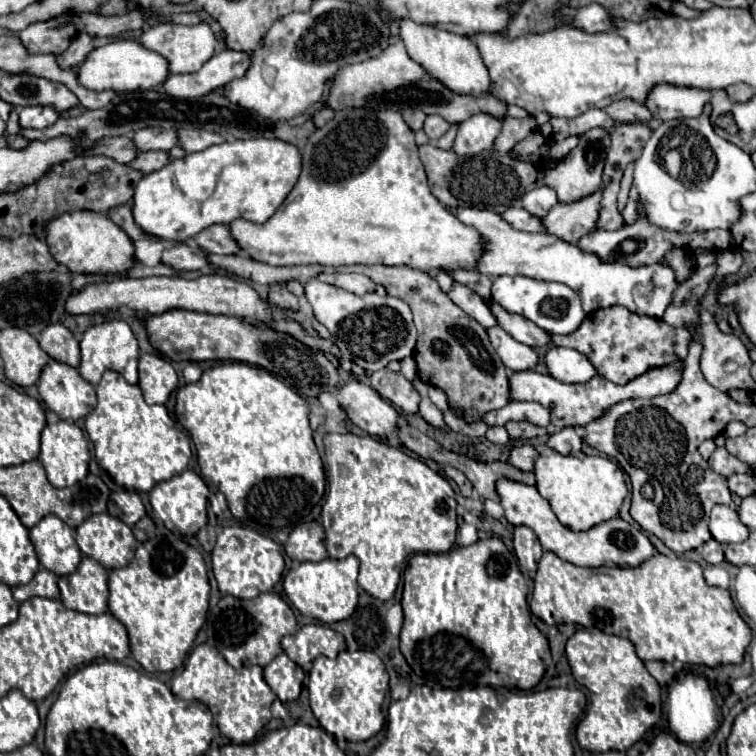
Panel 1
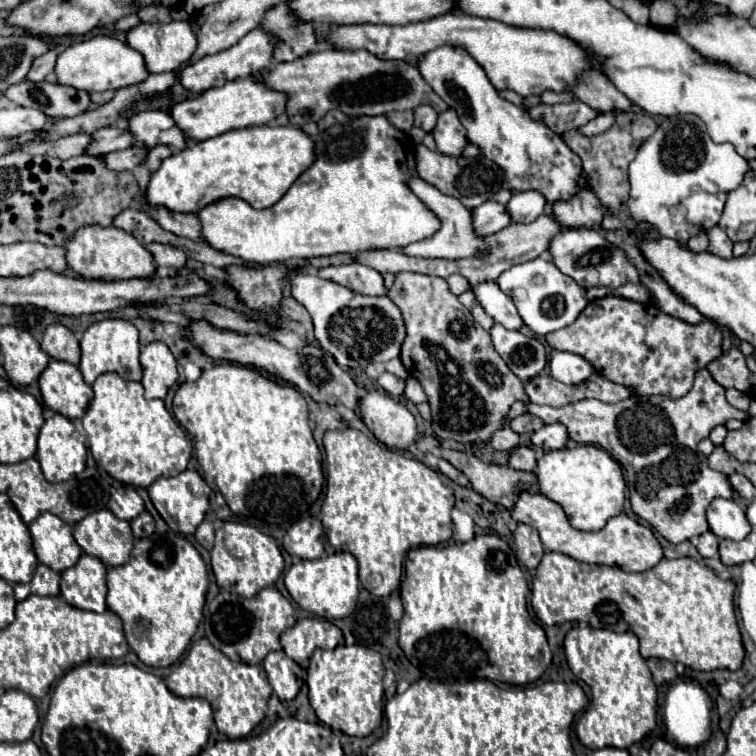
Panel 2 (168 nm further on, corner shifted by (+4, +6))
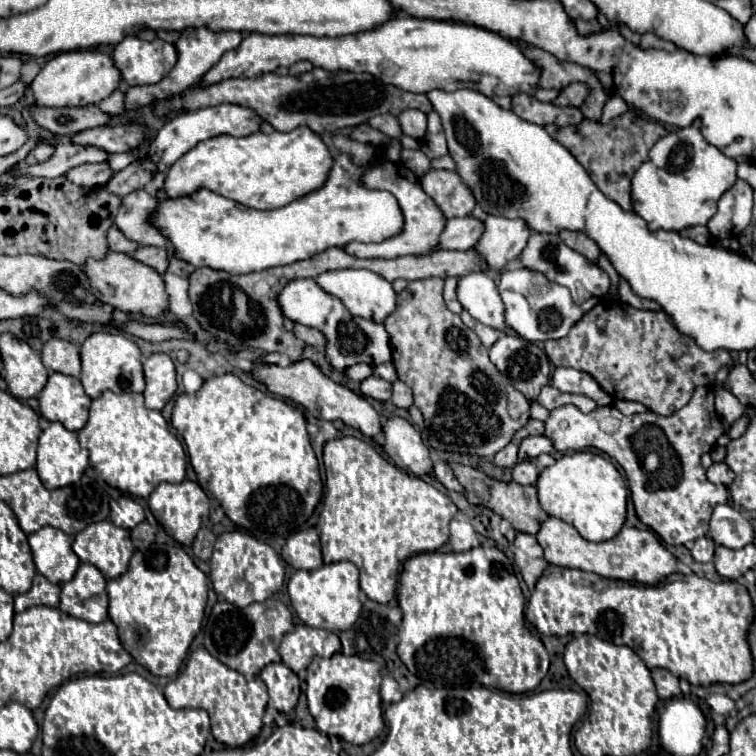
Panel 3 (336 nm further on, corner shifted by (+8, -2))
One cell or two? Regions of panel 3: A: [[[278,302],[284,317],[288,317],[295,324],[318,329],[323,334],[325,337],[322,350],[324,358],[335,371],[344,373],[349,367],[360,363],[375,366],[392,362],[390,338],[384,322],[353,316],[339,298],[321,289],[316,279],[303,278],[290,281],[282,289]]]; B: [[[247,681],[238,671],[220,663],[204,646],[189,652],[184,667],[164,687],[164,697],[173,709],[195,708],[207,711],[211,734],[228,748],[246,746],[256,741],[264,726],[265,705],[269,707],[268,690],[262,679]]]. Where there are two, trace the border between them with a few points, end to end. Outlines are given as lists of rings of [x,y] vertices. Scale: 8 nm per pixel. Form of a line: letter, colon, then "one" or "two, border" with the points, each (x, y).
A: one
B: one

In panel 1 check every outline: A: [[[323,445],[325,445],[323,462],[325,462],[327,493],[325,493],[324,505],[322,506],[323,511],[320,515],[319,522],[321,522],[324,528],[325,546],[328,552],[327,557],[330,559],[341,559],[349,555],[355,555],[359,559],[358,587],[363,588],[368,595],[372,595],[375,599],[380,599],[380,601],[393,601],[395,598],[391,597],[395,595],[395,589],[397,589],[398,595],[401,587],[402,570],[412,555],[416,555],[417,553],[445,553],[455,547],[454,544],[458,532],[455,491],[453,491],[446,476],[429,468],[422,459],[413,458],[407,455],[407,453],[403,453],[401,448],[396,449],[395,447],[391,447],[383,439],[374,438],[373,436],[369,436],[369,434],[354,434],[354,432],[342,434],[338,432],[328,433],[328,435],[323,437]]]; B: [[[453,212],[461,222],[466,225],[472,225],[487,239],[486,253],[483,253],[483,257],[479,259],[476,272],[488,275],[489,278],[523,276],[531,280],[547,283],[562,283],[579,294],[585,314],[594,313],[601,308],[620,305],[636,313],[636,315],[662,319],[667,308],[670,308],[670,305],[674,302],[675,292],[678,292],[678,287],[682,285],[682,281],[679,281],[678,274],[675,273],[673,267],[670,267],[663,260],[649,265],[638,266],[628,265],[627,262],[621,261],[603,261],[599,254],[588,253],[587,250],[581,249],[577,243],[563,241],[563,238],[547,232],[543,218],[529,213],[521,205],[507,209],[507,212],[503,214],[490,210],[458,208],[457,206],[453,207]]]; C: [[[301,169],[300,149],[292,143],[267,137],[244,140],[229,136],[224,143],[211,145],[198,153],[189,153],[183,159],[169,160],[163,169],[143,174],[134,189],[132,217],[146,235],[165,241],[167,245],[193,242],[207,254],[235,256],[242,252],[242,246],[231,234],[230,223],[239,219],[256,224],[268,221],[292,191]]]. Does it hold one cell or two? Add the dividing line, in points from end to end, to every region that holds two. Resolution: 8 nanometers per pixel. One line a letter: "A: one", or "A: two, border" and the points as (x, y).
A: one
B: two, border (502, 214), (514, 228), (519, 230), (545, 230)
C: two, border (229, 224), (211, 224), (199, 232), (193, 238), (193, 241)

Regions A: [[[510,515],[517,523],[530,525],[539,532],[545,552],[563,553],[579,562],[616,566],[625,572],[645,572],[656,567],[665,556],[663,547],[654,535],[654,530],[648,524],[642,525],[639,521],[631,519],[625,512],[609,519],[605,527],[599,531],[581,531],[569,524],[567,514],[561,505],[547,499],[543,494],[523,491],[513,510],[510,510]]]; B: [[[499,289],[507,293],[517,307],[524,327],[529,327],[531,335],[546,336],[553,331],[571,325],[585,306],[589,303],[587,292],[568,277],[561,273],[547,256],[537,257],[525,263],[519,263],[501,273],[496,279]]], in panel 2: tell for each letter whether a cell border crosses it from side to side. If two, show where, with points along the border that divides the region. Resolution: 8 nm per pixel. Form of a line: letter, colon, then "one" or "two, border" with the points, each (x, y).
A: one
B: one

